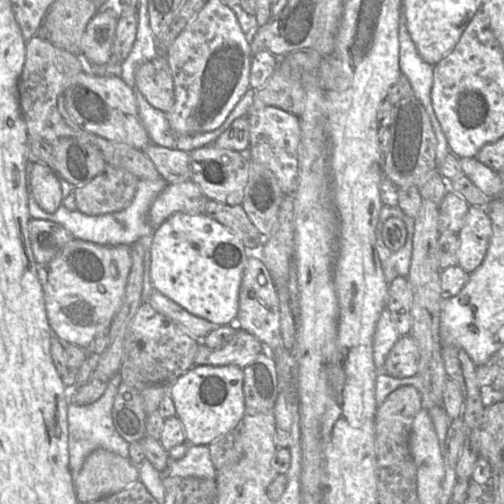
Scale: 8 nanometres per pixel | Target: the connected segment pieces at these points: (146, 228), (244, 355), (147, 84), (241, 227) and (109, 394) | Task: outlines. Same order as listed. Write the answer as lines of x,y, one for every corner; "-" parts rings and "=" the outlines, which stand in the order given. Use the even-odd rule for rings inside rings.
27,160
27,205
30,218
51,221
62,225
74,238
93,242
99,245
131,246
142,237
152,237
157,228
153,228
148,220
148,211
154,199
168,184
163,178
158,180
139,179
136,194
132,202
121,211
98,216
89,216
79,210
68,210
63,204
53,213
44,211
36,202
29,186
29,169
32,163
=
238,329
235,335
218,349
211,349
199,340
194,366
235,365
244,368
265,350
265,346
258,338
246,330
=
166,52
136,69
135,85
151,106
165,113
172,110
175,88
=
208,199
205,213
228,228
241,241
245,249
253,249
261,244
261,234
241,204
230,206
=
120,372
116,373
109,380
104,393
95,402
88,405
77,405
71,402
68,404
68,455
69,468
74,484
85,459
96,449
106,449
122,457
129,458
129,442
122,438
117,432
112,419
112,406
121,382
122,378

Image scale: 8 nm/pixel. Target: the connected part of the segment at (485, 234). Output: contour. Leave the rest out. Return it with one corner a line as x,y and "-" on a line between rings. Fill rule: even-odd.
470,205
458,236
458,265
471,274
485,259
493,233
492,221
485,207

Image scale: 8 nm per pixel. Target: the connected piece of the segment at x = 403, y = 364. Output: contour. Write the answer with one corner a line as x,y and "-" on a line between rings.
411,334
401,336
392,347
384,364
384,372
396,378
408,378
418,374
420,353

